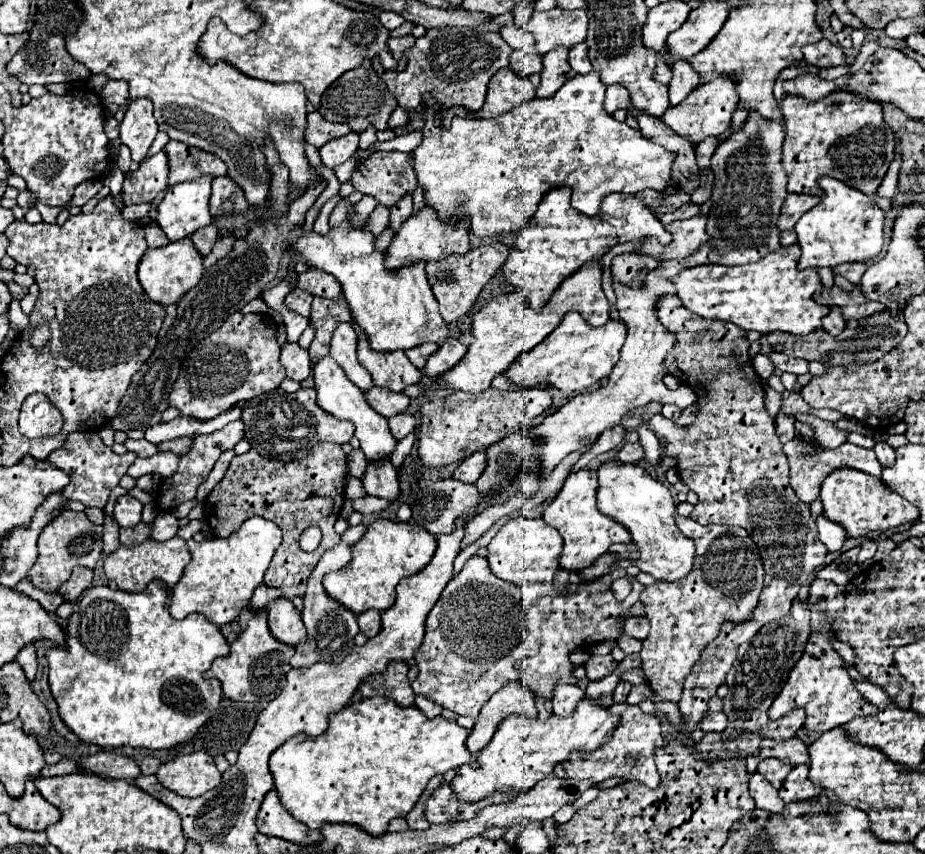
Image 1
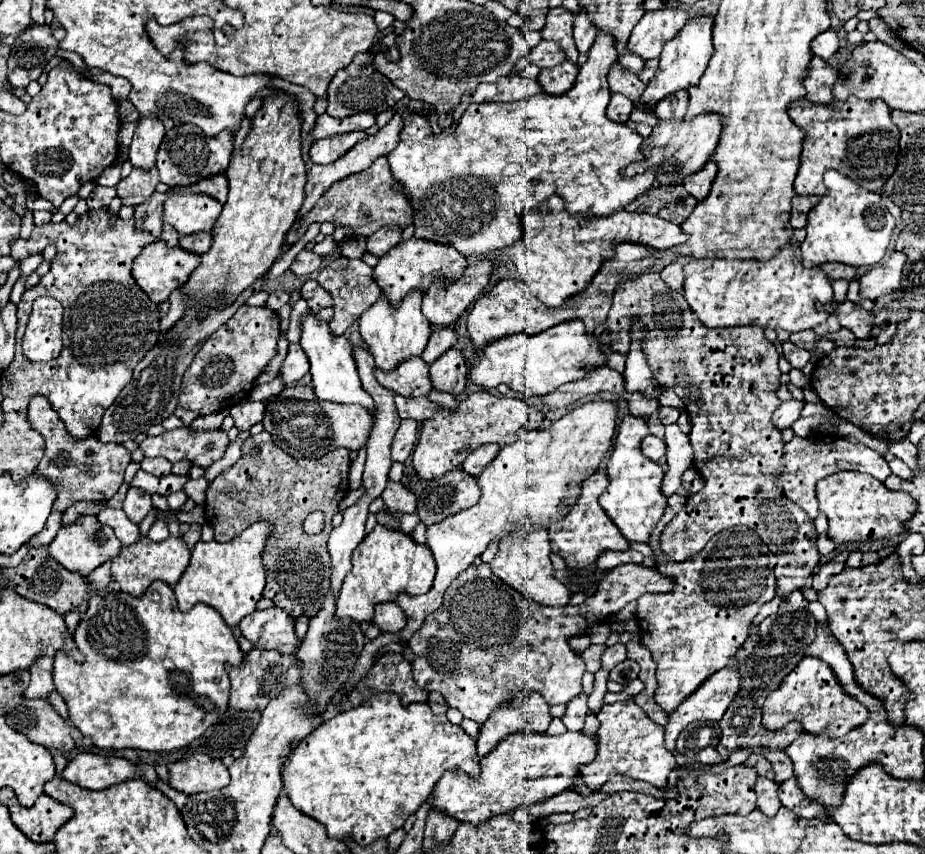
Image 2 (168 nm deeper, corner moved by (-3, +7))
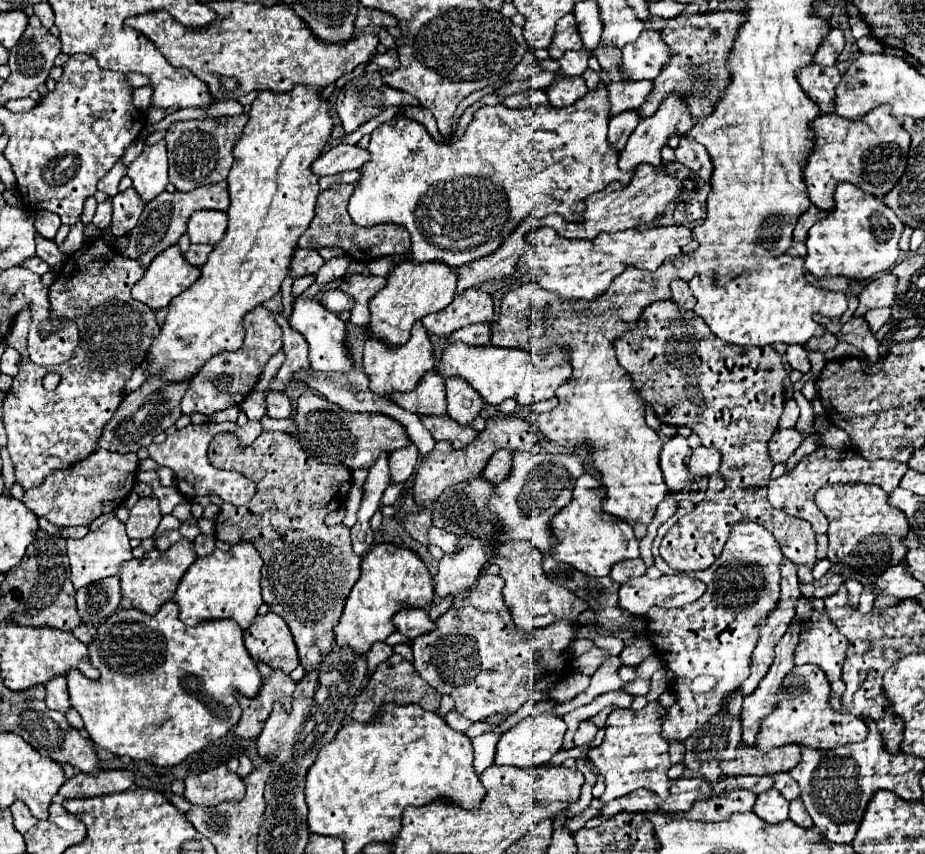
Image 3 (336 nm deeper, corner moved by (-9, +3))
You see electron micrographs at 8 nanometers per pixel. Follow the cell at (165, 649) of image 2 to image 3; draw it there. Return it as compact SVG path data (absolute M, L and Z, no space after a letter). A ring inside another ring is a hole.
M165 602L155 616L137 608L119 608L97 628L89 644L91 664L101 672L99 680L89 680L79 670L65 674L71 706L81 714L85 730L99 750L157 766L175 766L205 744L225 736L237 724L241 706L233 690L257 696L263 678L243 644L239 624L233 620L205 620L197 626L185 626L177 614L179 606L175 602Z

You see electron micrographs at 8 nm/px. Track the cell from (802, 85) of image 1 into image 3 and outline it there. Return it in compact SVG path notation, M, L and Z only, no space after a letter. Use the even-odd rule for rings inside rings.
M809 64L797 72L797 80L805 94L817 102L823 114L835 112L835 88L841 82L841 74L835 66Z

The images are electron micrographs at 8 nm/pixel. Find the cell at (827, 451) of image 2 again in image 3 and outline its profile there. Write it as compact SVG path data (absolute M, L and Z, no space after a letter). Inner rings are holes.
M819 446L815 452L803 456L789 472L785 472L779 478L769 480L769 484L767 484L769 502L775 508L781 508L791 516L797 516L797 518L803 518L803 520L811 522L813 530L817 534L823 534L823 532L827 532L827 520L825 520L825 514L815 504L815 492L821 486L837 484L837 482L841 482L841 484L863 482L863 484L877 484L887 494L891 494L899 486L901 476L907 472L907 468L909 466L905 462L885 462L885 460L873 460L871 462L855 450L835 450L835 448Z

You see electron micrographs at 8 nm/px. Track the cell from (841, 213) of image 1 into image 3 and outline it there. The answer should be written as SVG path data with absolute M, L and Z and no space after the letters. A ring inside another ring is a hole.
M841 182L835 190L835 208L809 230L805 268L815 278L841 274L853 280L869 280L897 262L901 232L901 220L881 198L867 194L849 182Z

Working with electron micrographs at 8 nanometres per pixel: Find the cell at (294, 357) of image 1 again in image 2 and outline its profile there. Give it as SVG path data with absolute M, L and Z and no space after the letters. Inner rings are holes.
M289 344L287 358L285 358L285 362L281 364L281 370L279 370L279 376L281 376L283 384L293 386L307 372L309 372L309 364L307 364L307 356L305 356L303 348L299 344Z

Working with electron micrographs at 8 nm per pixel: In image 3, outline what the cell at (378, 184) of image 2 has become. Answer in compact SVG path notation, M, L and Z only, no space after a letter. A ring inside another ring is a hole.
M337 184L335 188L323 190L317 196L315 218L309 228L299 238L299 248L319 248L319 246L341 246L351 258L359 262L371 262L389 254L405 254L411 248L411 236L401 224L377 224L377 226L357 226L347 214L347 202L355 190L355 184Z

